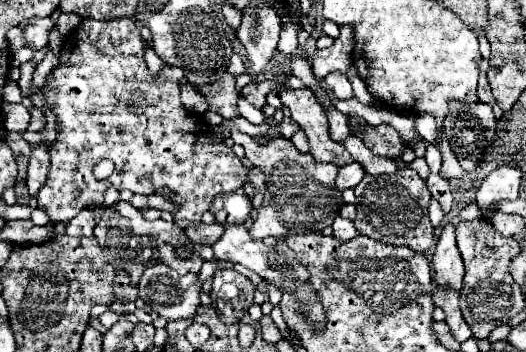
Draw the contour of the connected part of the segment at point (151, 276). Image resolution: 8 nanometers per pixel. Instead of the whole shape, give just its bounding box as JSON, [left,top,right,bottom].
[138,265,200,321]

